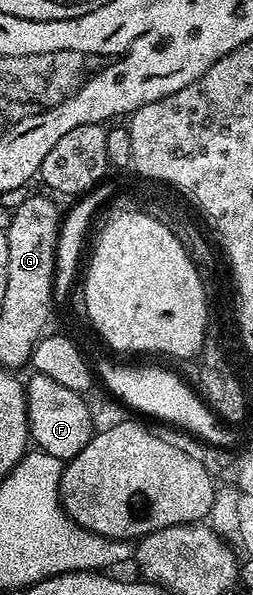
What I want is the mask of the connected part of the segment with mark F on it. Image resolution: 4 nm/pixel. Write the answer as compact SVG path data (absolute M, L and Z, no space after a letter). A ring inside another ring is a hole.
M33 374L24 387L27 402L26 418L29 419L32 443L40 451L51 454L62 462L75 458L75 454L79 454L79 450L87 446L95 431L93 416L85 405L86 397L75 390L67 390L67 386L55 382L55 378L47 378L40 374Z

